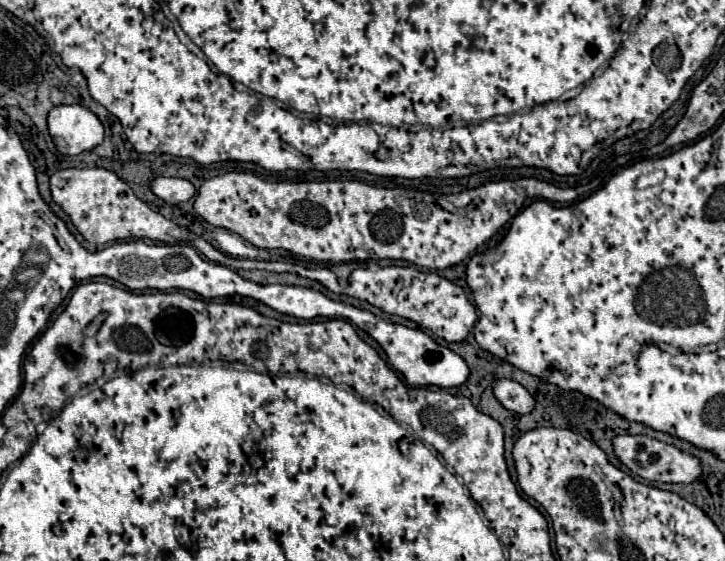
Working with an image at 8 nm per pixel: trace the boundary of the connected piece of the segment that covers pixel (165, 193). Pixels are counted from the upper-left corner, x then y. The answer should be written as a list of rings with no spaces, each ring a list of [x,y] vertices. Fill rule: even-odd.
[[[157,176],[151,180],[149,184],[151,192],[165,200],[165,202],[171,202],[171,204],[177,204],[177,202],[187,202],[195,196],[195,188],[191,182],[183,180],[183,178],[165,178],[165,176]]]

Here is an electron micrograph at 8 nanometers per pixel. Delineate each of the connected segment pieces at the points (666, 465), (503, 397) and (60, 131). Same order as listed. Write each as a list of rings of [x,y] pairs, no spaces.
[[[617,436],[613,440],[613,446],[615,446],[615,454],[619,456],[619,460],[631,470],[635,472],[637,476],[645,478],[645,480],[651,480],[651,482],[681,482],[681,484],[691,484],[695,482],[697,478],[703,476],[703,466],[701,466],[701,460],[693,454],[687,454],[687,452],[681,452],[679,448],[671,446],[671,444],[665,444],[665,442],[659,442],[655,438],[649,438],[649,436]]]
[[[497,380],[495,382],[495,398],[507,408],[507,410],[513,410],[517,414],[527,414],[533,410],[535,406],[535,400],[533,396],[513,380]]]
[[[79,104],[55,106],[47,122],[49,134],[61,154],[93,150],[103,142],[103,124],[91,110]]]

